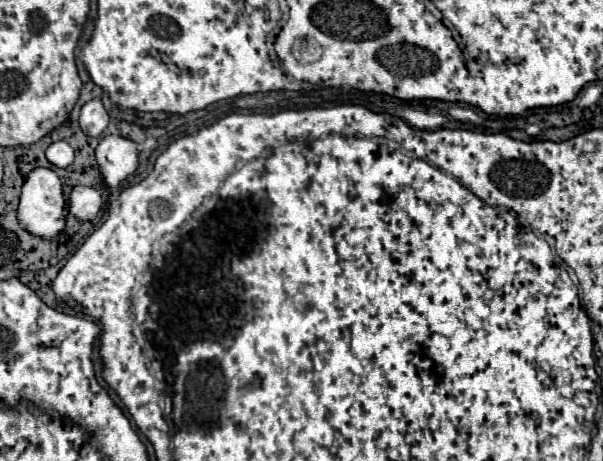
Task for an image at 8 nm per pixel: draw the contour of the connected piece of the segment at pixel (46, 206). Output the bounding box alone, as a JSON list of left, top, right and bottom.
[18,167,66,237]

